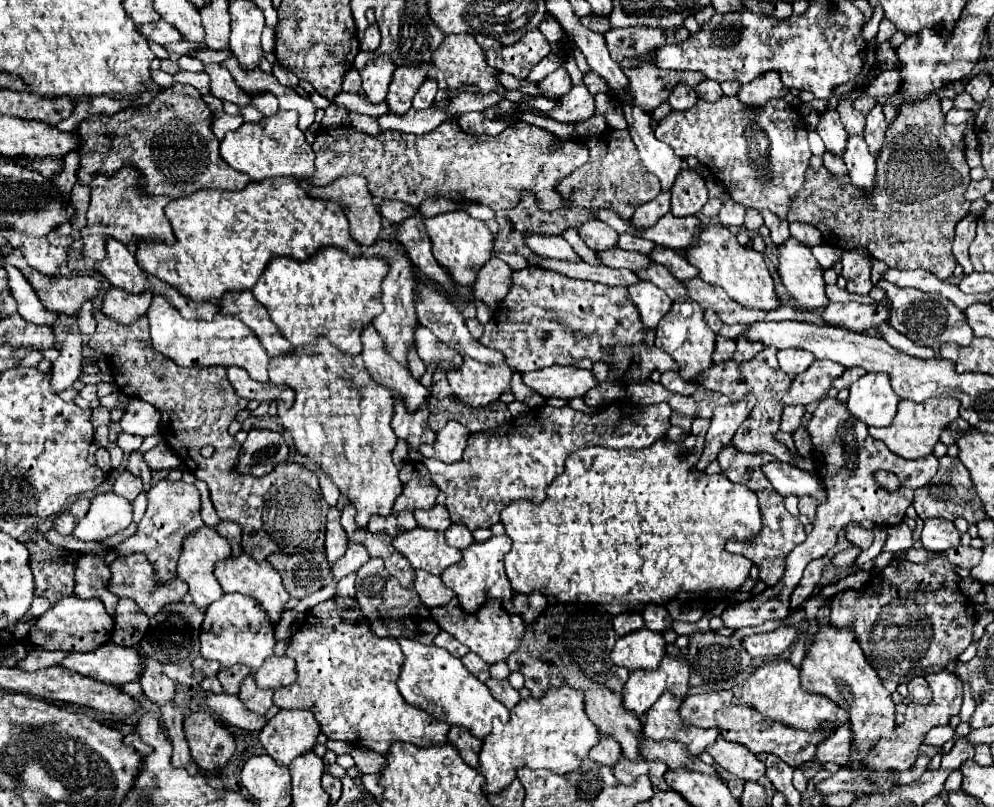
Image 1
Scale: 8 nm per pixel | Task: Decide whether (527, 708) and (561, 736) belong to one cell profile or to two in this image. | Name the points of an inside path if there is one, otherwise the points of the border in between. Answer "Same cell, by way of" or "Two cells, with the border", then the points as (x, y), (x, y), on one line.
Same cell, by way of (547, 741)

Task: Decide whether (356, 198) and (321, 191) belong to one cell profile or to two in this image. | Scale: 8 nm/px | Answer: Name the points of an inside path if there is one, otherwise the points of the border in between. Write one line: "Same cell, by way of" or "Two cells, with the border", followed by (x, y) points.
Same cell, by way of (339, 193)

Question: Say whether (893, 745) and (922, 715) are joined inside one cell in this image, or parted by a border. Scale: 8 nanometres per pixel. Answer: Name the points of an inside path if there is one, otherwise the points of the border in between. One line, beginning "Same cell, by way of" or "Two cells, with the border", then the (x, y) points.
Same cell, by way of (911, 738)

